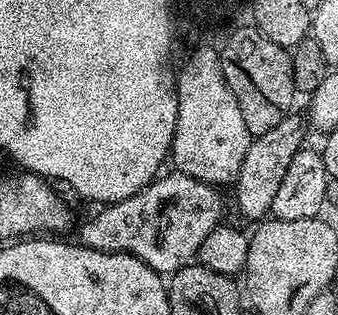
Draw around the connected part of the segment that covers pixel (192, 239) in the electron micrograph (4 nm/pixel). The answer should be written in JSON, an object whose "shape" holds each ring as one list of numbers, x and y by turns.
{"shape":[[170,171,167,177,159,175,149,185,136,191,136,195,107,204,89,218,92,223,92,249,105,253,131,253,159,275,171,275,198,257,204,239,208,239,210,232,223,220,222,197,218,193,221,192,215,186,177,171]]}

